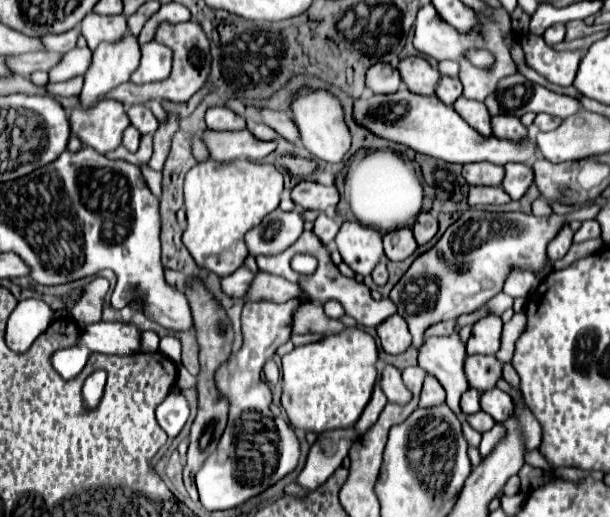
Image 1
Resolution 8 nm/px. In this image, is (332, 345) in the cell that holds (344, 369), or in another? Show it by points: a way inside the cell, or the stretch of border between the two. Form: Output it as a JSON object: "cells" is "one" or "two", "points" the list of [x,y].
{"cells":"one","points":[[334,370]]}

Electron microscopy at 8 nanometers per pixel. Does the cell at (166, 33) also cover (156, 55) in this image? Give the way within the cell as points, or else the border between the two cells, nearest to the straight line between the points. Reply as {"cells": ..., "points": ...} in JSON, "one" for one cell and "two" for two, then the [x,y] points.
{"cells":"two","points":[[162,82],[168,79],[172,70],[172,50],[170,48],[167,48],[167,46],[163,46],[162,44],[156,43],[154,40]]}

